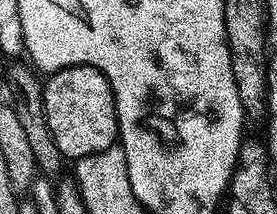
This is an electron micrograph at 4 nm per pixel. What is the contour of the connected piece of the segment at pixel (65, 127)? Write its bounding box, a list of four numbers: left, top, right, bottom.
[44,67,117,161]

